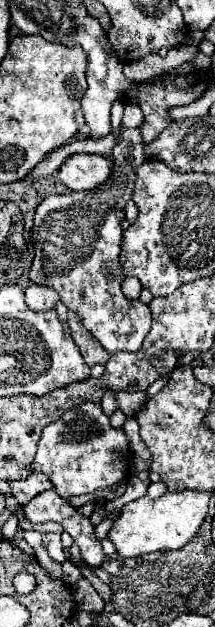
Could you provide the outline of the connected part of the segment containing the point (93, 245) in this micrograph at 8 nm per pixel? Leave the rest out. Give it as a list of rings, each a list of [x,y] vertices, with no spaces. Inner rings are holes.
[[[122,128],[118,134],[118,142],[112,148],[108,160],[112,162],[110,178],[94,190],[88,192],[68,192],[62,196],[44,198],[34,216],[32,226],[32,244],[34,244],[34,260],[30,268],[30,280],[34,284],[46,284],[60,294],[60,300],[66,304],[70,312],[74,312],[82,326],[104,346],[106,352],[114,354],[118,350],[138,352],[146,334],[150,332],[150,308],[140,300],[130,300],[122,292],[122,268],[118,268],[120,256],[120,240],[122,240],[122,222],[124,222],[124,206],[132,200],[136,168],[146,162],[144,158],[144,140],[140,128]]]

